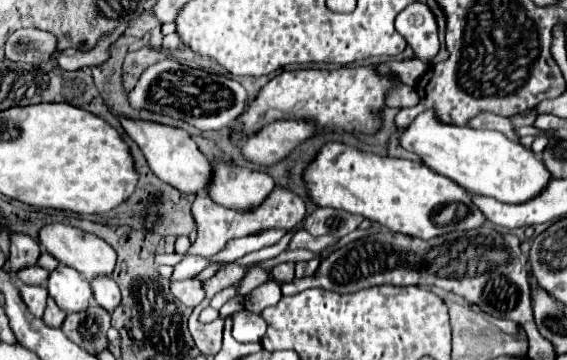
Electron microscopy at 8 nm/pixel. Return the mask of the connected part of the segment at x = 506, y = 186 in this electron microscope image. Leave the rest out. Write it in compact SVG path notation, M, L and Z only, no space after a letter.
M435 110L421 112L399 136L399 144L417 154L433 172L453 180L471 194L491 196L499 202L519 204L539 194L547 186L551 174L545 164L517 140L509 140L495 130L473 130L469 126L445 124L437 118Z

